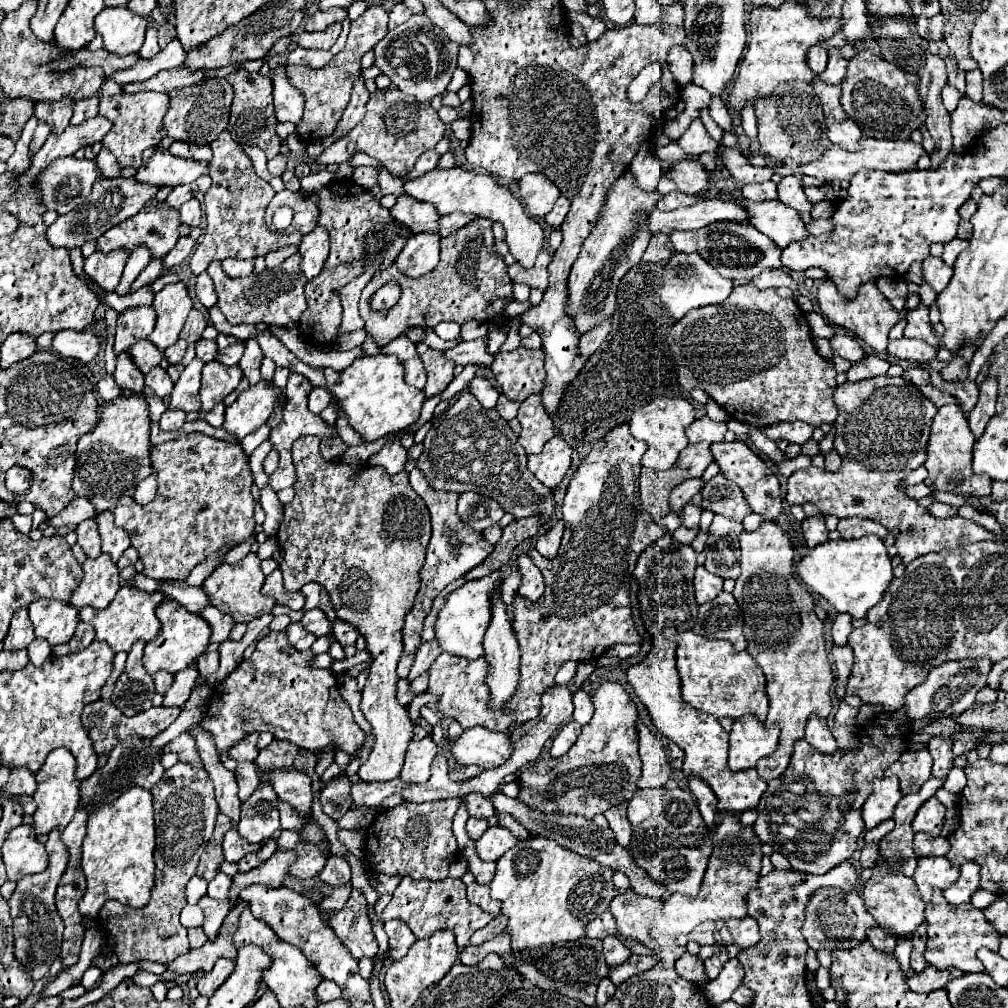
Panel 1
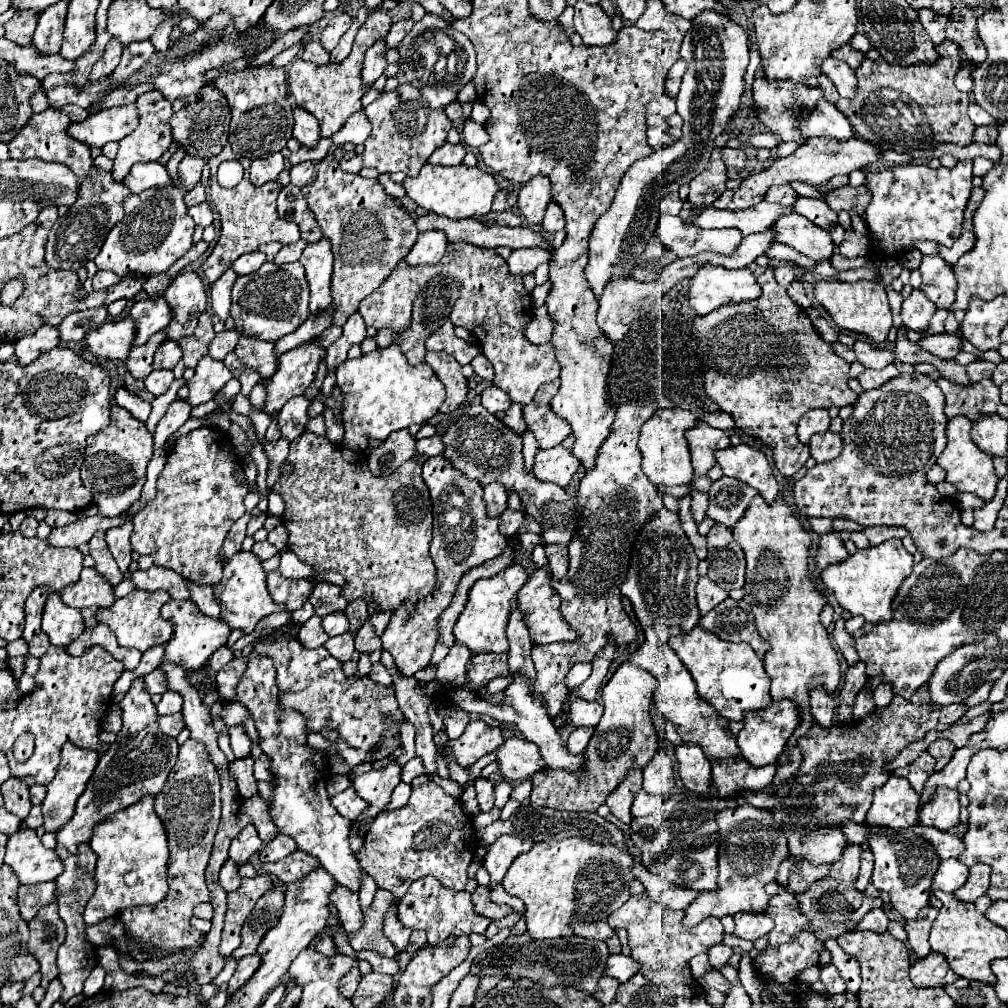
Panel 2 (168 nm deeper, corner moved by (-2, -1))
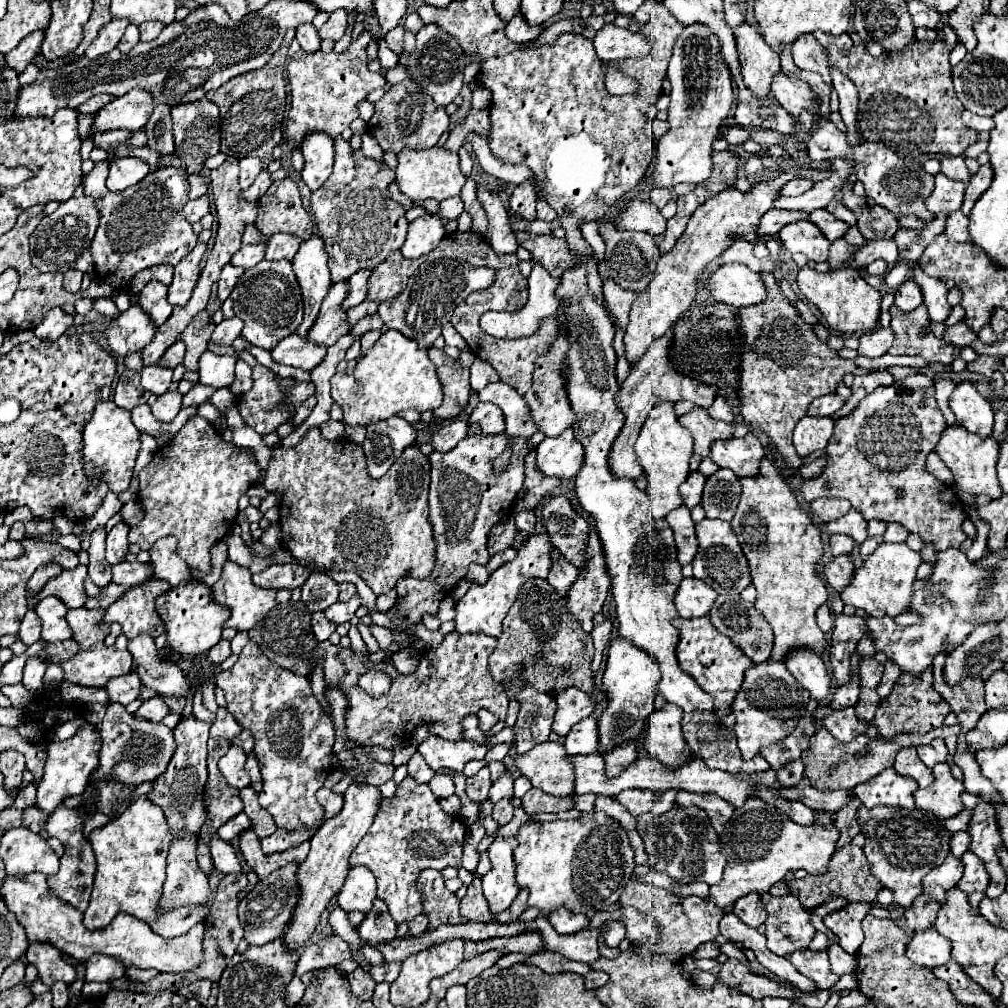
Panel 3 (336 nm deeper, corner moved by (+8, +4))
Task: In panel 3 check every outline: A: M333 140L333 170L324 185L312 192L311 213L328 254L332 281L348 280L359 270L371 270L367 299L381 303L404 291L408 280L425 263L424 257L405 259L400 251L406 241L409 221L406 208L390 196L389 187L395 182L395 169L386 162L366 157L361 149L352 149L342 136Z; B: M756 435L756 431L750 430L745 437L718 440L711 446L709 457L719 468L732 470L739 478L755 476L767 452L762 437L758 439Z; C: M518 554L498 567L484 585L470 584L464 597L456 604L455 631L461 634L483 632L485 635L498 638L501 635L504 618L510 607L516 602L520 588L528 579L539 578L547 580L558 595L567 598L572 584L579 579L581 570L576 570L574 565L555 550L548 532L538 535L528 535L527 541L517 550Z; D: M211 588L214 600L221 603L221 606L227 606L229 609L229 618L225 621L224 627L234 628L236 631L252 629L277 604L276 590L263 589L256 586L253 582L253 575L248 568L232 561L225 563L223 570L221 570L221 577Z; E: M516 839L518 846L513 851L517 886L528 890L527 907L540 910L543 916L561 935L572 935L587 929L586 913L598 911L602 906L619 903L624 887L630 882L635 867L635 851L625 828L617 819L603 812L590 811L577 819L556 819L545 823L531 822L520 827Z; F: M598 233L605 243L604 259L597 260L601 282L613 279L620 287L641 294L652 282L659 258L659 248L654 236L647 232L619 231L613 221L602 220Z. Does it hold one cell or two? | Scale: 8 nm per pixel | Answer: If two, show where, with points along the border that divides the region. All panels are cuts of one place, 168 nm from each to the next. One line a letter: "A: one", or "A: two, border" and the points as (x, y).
A: two, border (399, 250), (392, 251), (371, 270)
B: one
C: two, border (555, 550), (551, 554), (552, 563), (547, 579)
D: one
E: two, border (546, 915), (559, 906), (585, 915)
F: one

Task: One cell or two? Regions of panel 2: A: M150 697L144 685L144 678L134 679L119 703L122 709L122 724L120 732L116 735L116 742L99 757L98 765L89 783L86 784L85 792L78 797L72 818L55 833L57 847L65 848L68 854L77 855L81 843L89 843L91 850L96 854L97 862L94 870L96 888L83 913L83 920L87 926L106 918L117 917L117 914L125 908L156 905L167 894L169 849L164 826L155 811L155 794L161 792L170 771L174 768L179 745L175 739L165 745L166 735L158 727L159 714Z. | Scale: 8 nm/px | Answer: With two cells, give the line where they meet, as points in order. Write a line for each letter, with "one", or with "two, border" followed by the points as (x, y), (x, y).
A: two, border (154, 795), (149, 792), (145, 793), (127, 807), (102, 819), (92, 829), (89, 842)

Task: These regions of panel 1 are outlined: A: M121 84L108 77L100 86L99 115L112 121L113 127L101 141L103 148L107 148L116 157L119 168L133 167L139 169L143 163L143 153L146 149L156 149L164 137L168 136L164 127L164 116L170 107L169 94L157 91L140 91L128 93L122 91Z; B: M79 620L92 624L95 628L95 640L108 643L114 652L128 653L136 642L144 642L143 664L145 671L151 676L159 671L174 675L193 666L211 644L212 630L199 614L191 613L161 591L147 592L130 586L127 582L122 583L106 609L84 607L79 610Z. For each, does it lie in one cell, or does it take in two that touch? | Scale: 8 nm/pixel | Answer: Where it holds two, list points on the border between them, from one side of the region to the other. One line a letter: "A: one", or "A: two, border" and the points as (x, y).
A: one
B: two, border (166, 597), (154, 611), (161, 625), (160, 630), (151, 641), (145, 644)

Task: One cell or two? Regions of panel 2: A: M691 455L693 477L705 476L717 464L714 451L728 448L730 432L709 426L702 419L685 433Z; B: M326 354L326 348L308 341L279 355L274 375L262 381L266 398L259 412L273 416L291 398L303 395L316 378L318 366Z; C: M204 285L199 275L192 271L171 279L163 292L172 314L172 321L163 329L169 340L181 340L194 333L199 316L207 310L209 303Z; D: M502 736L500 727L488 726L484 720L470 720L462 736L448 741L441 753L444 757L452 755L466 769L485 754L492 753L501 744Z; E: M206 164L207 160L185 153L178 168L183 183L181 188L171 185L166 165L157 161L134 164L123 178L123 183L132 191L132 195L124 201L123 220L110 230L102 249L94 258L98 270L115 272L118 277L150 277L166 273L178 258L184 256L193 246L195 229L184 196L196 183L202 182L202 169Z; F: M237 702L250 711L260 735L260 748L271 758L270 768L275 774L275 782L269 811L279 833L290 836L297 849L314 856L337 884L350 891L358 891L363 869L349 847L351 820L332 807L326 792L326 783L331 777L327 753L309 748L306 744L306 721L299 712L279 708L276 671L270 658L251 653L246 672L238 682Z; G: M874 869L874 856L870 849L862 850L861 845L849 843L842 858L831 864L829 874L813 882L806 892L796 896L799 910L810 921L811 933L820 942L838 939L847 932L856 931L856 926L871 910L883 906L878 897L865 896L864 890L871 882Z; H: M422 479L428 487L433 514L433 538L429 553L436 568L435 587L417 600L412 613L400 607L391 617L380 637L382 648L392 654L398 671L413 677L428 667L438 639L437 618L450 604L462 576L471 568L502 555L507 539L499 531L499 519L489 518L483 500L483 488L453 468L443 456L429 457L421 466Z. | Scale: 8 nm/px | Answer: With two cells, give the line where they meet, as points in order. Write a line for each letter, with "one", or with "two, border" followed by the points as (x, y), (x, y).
A: one
B: one
C: one
D: one
E: two, border (170, 185), (148, 188), (139, 193), (132, 194)
F: one
G: two, border (863, 851), (860, 855), (860, 867), (854, 881), (854, 885), (863, 893)
H: one

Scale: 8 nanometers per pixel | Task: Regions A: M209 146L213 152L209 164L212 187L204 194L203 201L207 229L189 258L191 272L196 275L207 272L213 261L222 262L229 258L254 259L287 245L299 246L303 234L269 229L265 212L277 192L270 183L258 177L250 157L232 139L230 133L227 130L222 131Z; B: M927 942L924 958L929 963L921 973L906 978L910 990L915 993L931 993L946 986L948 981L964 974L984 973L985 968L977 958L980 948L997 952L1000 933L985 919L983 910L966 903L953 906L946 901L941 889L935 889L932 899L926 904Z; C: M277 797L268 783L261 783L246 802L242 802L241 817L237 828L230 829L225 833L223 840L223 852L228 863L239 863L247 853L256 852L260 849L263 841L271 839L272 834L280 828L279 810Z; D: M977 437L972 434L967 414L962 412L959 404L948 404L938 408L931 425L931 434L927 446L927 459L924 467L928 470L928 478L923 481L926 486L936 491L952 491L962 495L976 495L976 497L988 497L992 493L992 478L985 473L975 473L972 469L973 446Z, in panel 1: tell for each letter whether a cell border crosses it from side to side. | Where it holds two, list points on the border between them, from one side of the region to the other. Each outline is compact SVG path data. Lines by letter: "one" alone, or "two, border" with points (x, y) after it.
A: one
B: two, border (929, 964), (942, 970), (955, 967), (965, 973)
C: two, border (237, 828), (237, 831), (247, 841), (260, 844)
D: one

